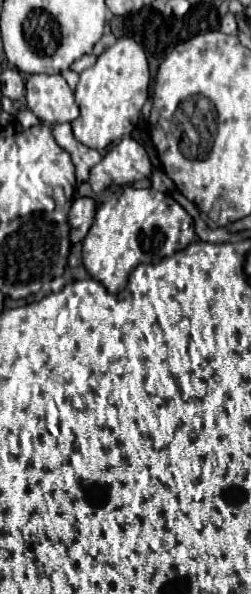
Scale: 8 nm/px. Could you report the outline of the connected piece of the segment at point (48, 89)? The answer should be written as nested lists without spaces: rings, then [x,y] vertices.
[[[30,75],[26,79],[26,103],[48,125],[78,117],[74,93],[62,75]]]

